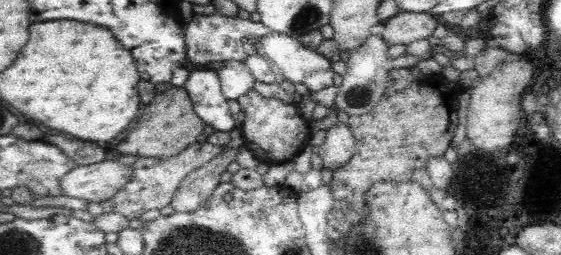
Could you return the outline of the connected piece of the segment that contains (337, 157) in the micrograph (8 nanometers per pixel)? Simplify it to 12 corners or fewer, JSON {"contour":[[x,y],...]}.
{"contour":[[349,124],[326,131],[322,167],[334,171],[352,159],[356,140]]}

